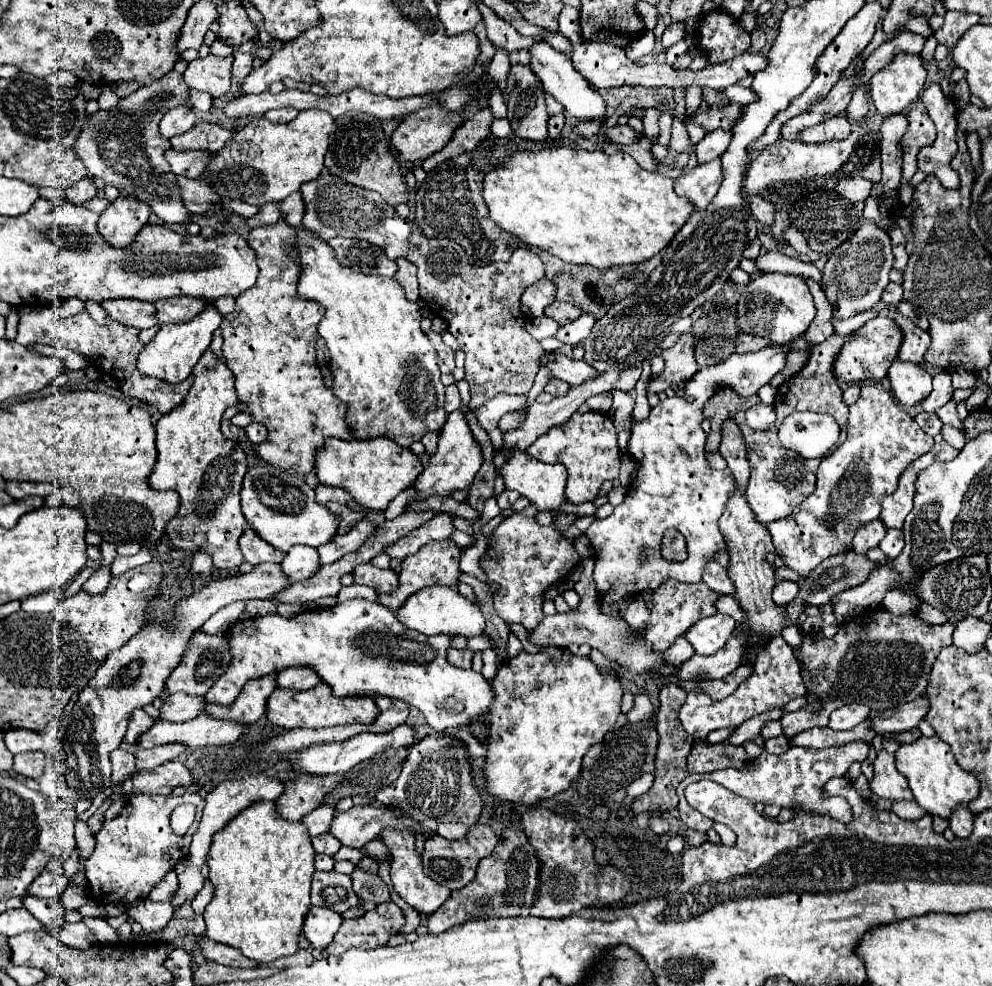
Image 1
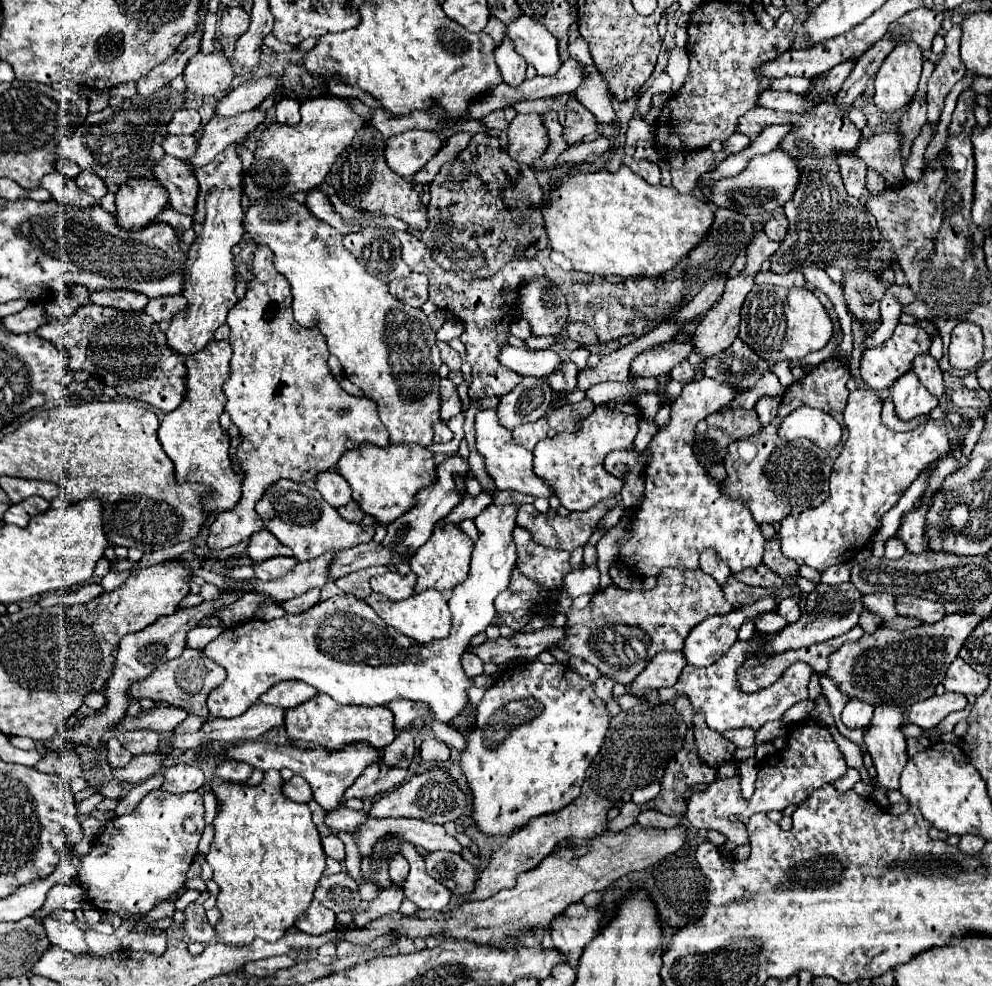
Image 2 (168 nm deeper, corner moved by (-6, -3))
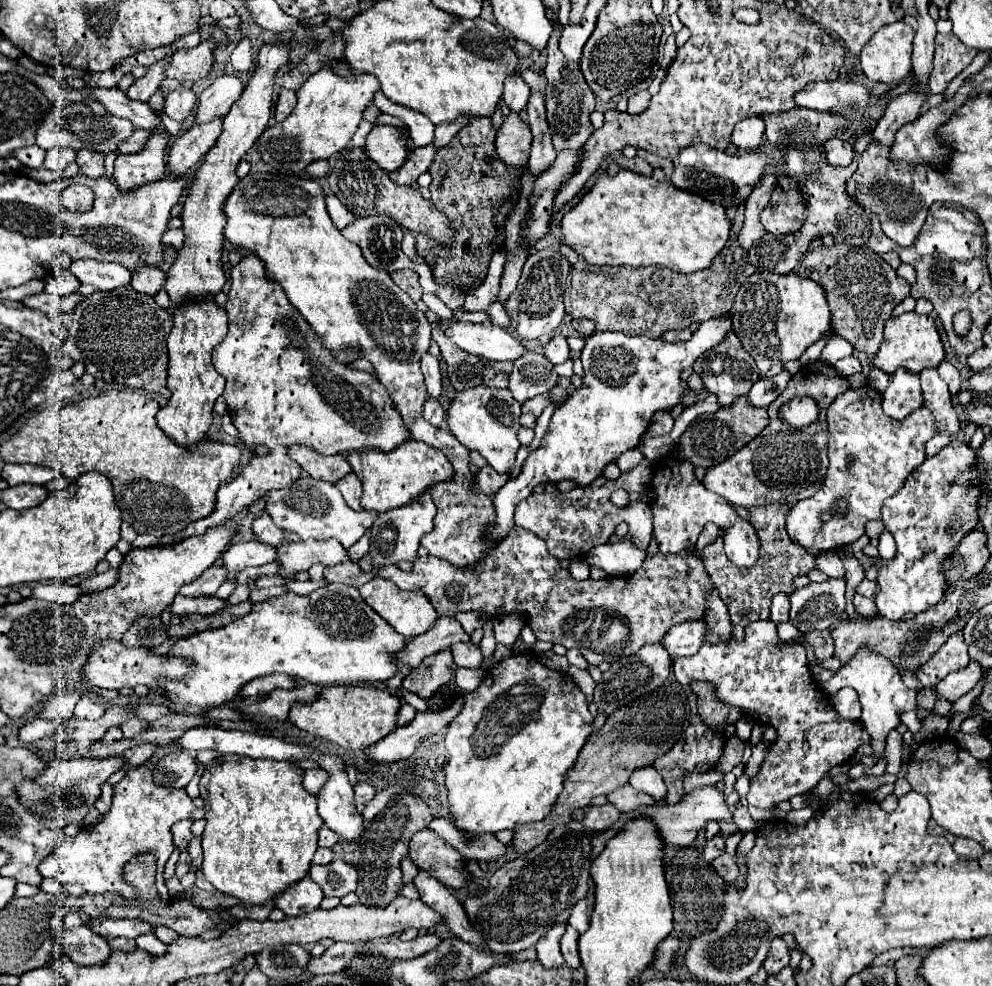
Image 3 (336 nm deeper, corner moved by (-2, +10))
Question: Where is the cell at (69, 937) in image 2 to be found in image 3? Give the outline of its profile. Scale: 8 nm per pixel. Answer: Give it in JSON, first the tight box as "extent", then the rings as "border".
{"extent":[59,925,110,966],"border":[[[85,925],[65,930],[59,942],[59,951],[78,966],[102,966],[110,958],[108,942]]]}

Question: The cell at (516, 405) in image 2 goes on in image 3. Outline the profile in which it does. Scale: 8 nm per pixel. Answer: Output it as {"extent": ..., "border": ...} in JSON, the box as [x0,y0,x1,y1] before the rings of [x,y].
{"extent":[510,352,558,404],"border":[[[526,352],[514,360],[510,374],[510,392],[520,404],[524,404],[534,396],[552,390],[556,386],[556,380],[558,374],[554,370],[554,364],[548,362],[544,354]]]}

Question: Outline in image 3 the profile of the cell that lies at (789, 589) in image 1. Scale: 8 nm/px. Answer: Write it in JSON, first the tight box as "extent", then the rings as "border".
{"extent":[770,594,790,624],"border":[[[776,594],[776,598],[772,598],[772,606],[770,606],[770,620],[774,624],[788,622],[788,612],[790,612],[790,596]]]}

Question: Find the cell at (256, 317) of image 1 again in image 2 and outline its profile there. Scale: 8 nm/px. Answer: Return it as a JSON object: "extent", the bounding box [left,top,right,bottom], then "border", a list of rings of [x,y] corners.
{"extent":[208,245,388,551],"border":[[[266,245],[256,247],[252,271],[256,277],[248,285],[246,297],[230,309],[226,319],[226,323],[230,325],[228,341],[234,349],[234,355],[230,361],[230,379],[228,383],[224,383],[224,395],[228,399],[226,411],[230,413],[232,423],[244,435],[244,441],[238,447],[238,459],[244,471],[242,497],[236,509],[220,513],[210,525],[208,547],[212,551],[222,551],[232,545],[238,545],[250,539],[252,533],[262,529],[262,519],[254,511],[254,505],[264,495],[270,483],[276,483],[278,479],[290,479],[296,483],[312,481],[316,479],[318,473],[334,467],[344,451],[364,441],[378,447],[388,445],[388,431],[378,417],[376,403],[368,397],[352,397],[346,391],[342,391],[342,387],[332,377],[326,365],[328,349],[324,335],[316,327],[302,327],[294,319],[290,285],[284,279],[284,275],[276,271],[274,253],[270,251],[270,247]]]}

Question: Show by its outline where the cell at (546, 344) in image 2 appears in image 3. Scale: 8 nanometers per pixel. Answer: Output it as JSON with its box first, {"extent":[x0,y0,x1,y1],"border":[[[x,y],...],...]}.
{"extent":[486,302,510,326],"border":[[[492,302],[488,308],[486,308],[486,314],[490,316],[490,322],[492,324],[498,324],[498,326],[510,326],[510,322],[508,322],[508,316],[506,316],[506,310],[504,310],[504,306],[500,304],[500,302]]]}

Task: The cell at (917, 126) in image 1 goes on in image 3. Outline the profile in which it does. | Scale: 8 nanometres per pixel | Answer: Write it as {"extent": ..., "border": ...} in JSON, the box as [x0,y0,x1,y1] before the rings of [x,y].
{"extent":[930,34,976,94],"border":[[[936,34],[934,64],[930,70],[930,92],[942,94],[948,84],[960,74],[976,56],[976,50],[964,46],[954,34]]]}

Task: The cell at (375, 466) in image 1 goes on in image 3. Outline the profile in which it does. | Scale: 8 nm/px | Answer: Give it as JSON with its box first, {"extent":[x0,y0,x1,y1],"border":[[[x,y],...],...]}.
{"extent":[348,440,454,512],"border":[[[408,440],[404,446],[398,446],[392,452],[378,452],[378,450],[354,450],[348,454],[348,462],[354,474],[364,484],[362,508],[374,512],[388,512],[400,506],[414,502],[422,496],[430,486],[446,482],[454,476],[454,468],[442,450],[436,450],[424,442]]]}

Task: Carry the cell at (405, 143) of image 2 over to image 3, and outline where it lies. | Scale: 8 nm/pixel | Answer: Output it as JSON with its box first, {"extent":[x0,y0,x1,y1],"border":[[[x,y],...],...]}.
{"extent":[364,124,408,172],"border":[[[376,124],[368,136],[364,150],[372,162],[376,162],[384,172],[398,170],[408,156],[408,138],[394,126]]]}

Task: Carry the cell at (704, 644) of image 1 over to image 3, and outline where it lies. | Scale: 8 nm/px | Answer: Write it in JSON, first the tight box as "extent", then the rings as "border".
{"extent":[662,620,706,658],"border":[[[700,620],[700,622],[676,624],[676,626],[672,626],[672,630],[668,630],[668,634],[662,638],[662,646],[668,650],[668,654],[670,654],[672,658],[692,656],[692,654],[696,654],[696,650],[702,646],[704,634],[706,634],[706,624],[704,624],[704,620]]]}

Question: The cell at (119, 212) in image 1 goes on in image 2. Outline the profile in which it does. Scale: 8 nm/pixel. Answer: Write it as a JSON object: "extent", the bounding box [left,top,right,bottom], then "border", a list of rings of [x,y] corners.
{"extent":[116,181,168,231],"border":[[[158,181],[124,183],[116,193],[116,225],[124,231],[140,231],[164,211],[168,193]]]}

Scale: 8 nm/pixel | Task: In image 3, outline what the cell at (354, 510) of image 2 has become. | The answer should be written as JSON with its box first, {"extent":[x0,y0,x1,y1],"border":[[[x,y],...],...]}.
{"extent":[336,472,362,510],"border":[[[352,472],[348,476],[344,476],[340,482],[336,482],[336,488],[342,492],[344,500],[348,502],[348,506],[352,510],[362,510],[360,506],[360,498],[362,498],[362,482],[358,480],[358,476]]]}

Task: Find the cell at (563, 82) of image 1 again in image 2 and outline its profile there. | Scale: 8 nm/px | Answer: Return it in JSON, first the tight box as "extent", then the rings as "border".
{"extent":[506,15,560,77],"border":[[[520,15],[520,19],[508,25],[506,35],[514,41],[516,51],[526,59],[528,65],[536,69],[538,75],[552,77],[560,69],[560,51],[556,39],[528,15]]]}

